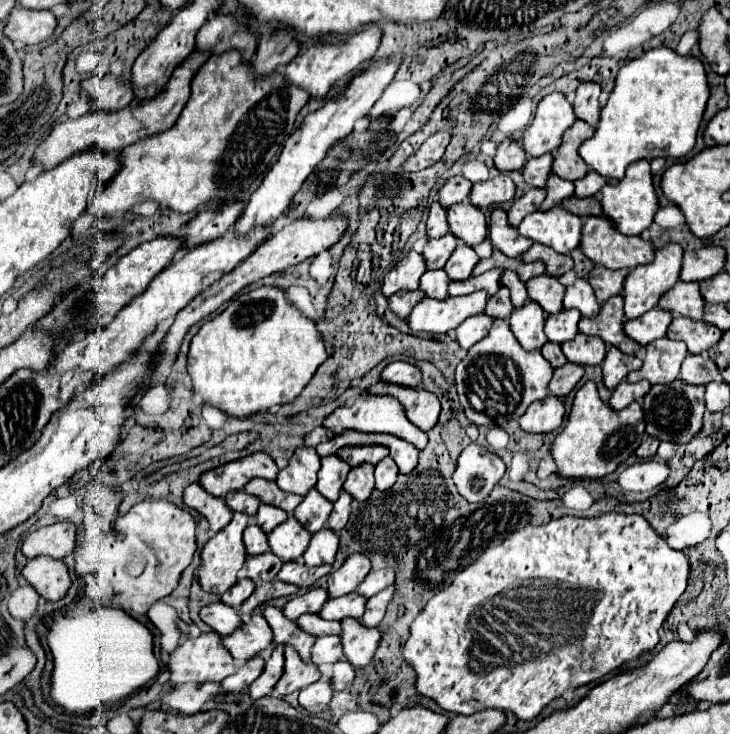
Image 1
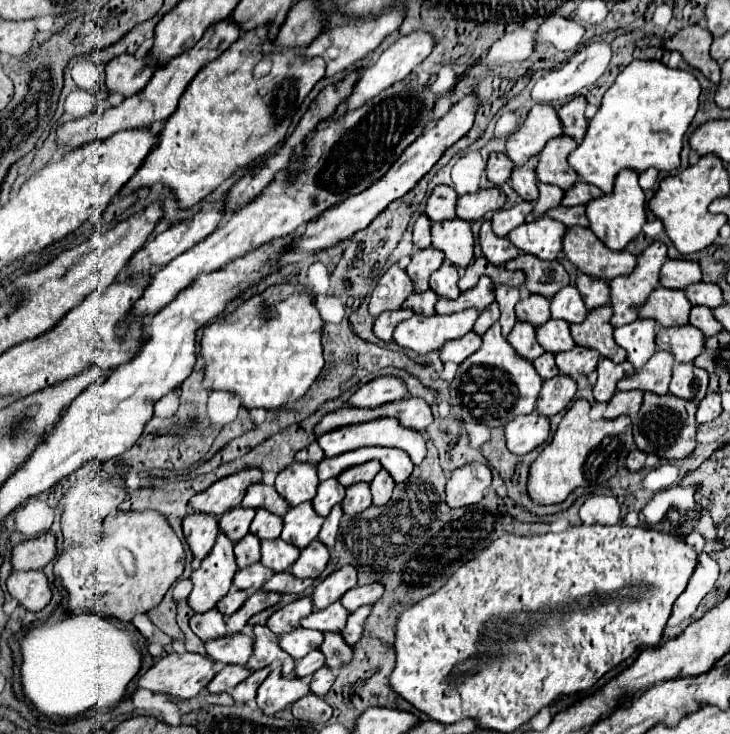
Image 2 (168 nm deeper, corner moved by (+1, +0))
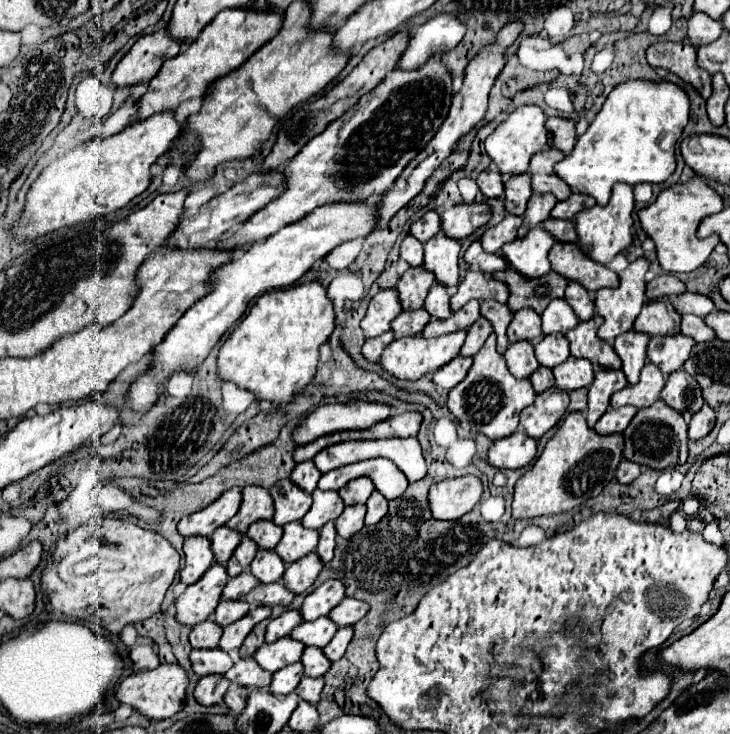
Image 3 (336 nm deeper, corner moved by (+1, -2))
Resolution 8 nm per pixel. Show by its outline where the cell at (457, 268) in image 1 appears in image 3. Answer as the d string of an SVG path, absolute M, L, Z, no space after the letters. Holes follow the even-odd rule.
M432 284L430 292L426 296L426 302L424 302L424 310L428 310L428 314L438 320L444 320L452 314L450 312L450 298L448 298L448 292L442 284Z

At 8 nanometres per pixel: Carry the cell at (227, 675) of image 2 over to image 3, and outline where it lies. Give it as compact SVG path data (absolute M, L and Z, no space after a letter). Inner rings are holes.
M220 674L204 676L198 680L198 684L194 688L194 698L202 706L214 706L224 698L228 686L230 686L230 682Z

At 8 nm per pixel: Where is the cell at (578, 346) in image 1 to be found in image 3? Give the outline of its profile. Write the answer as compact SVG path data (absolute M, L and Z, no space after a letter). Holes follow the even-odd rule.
M570 356L566 362L556 366L552 372L556 378L556 388L564 392L586 388L592 384L592 378L594 378L592 364L588 360L574 358L574 356Z

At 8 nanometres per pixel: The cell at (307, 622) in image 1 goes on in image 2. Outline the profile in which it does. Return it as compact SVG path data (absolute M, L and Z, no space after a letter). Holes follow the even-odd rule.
M298 626L296 630L292 630L292 634L284 634L280 636L280 646L294 658L304 658L310 650L320 648L320 642L324 640L324 632L320 630L308 630Z

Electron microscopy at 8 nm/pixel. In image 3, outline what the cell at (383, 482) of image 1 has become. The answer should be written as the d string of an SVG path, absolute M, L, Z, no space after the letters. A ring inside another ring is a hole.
M374 490L366 502L366 526L370 528L378 524L386 512L388 512L388 500L384 500L384 496Z

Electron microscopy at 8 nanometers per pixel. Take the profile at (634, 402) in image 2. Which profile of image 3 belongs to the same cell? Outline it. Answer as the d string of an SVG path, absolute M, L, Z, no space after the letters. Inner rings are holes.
M622 406L622 408L610 408L608 412L604 412L604 416L596 422L594 430L602 436L608 434L622 434L626 430L626 426L630 424L630 420L634 418L638 410L634 406Z

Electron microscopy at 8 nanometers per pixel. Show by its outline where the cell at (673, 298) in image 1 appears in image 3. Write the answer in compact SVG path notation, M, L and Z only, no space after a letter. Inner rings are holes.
M668 298L652 300L644 304L632 330L650 336L672 336L680 332L680 314L674 310Z

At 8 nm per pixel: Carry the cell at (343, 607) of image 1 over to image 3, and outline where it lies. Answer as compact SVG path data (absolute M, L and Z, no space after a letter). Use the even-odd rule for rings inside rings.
M322 616L314 622L302 622L300 626L296 626L290 632L290 638L300 640L304 646L324 648L332 640L334 634L336 634L336 624L332 620L328 620L326 616Z

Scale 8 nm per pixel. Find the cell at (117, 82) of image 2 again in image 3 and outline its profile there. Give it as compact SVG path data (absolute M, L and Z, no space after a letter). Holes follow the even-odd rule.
M166 28L140 36L130 52L120 60L112 74L116 86L134 86L138 82L152 80L166 58L174 58L182 48L182 42L172 38Z

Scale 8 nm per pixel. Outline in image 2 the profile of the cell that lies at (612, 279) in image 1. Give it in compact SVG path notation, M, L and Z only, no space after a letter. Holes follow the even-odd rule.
M578 274L578 278L576 278L576 288L580 290L580 294L582 294L588 310L608 304L610 286L608 286L606 280L592 278L592 276L588 276L588 274Z

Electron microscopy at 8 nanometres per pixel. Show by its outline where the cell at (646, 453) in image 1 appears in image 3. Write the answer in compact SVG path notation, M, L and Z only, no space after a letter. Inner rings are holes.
M622 460L618 470L616 470L616 480L620 484L630 484L634 482L636 478L640 476L640 466L636 462L630 462L630 460Z

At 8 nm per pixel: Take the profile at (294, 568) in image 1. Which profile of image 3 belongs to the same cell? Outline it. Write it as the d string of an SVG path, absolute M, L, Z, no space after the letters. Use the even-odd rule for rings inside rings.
M282 582L258 584L246 596L246 602L252 606L276 606L276 604L280 604L286 608L292 600L294 600L294 594L290 590L286 590Z

